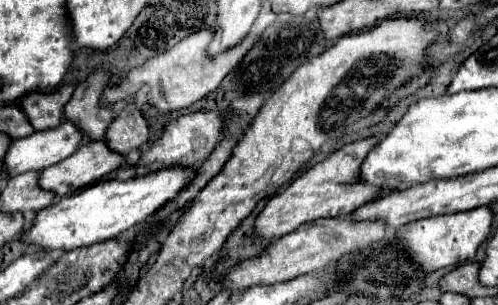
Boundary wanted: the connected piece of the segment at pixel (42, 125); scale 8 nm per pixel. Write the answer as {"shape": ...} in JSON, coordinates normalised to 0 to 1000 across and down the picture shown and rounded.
{"shape":[[[122,275],[102,302],[58,302],[58,315],[42,321],[38,341],[50,354],[70,426],[98,426],[122,400],[127,354],[143,328],[147,295],[151,275]]]}

